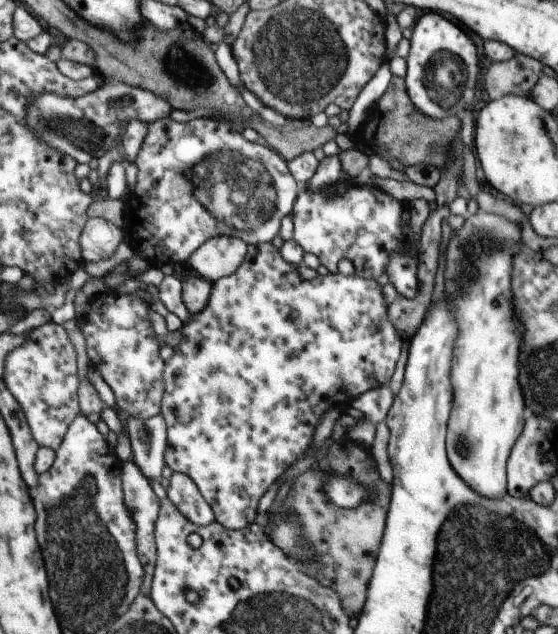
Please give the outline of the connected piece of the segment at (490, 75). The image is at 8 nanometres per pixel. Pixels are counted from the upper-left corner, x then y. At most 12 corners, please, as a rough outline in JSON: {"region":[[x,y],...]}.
{"region":[[526,54],[490,64],[490,100],[526,96],[542,78],[542,64]]}

